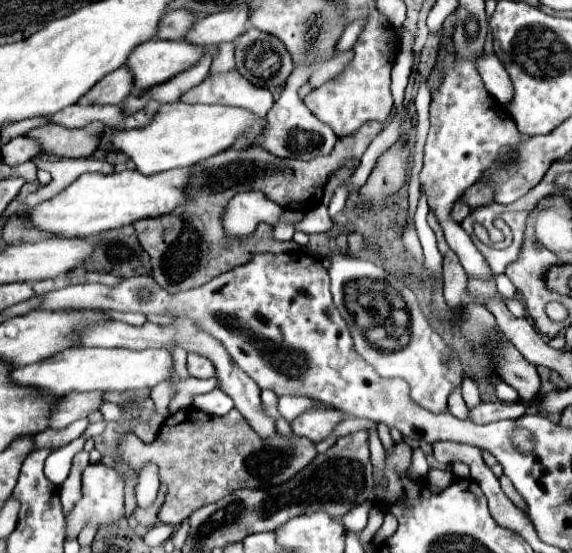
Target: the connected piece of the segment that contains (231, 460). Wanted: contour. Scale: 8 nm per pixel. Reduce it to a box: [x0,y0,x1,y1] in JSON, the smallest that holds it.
[122,409,316,525]

